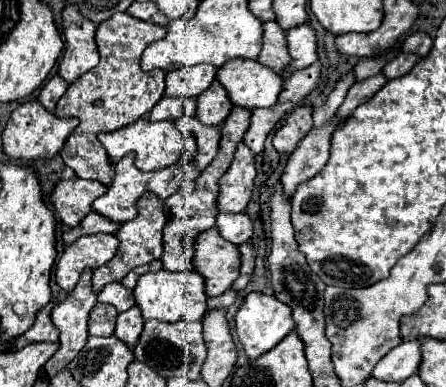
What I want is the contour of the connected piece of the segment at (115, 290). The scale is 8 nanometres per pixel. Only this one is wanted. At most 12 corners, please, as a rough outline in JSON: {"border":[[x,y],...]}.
{"border":[[120,282],[106,284],[98,294],[100,302],[124,312],[134,306],[132,290]]}

